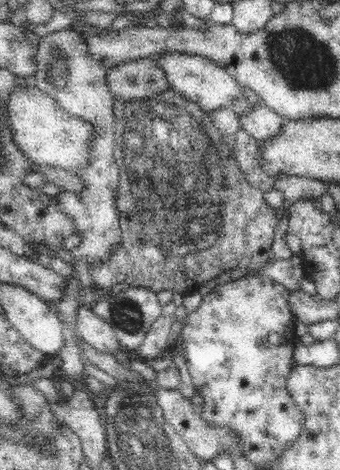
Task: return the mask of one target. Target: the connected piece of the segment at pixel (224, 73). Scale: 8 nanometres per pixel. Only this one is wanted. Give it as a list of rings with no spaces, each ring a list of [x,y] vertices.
[[[173,51],[159,53],[153,58],[163,68],[163,74],[167,75],[170,88],[189,101],[198,103],[203,111],[211,112],[217,111],[221,107],[231,107],[233,101],[243,97],[245,87],[236,81],[230,71],[227,71],[227,66],[198,55],[181,54]]]

